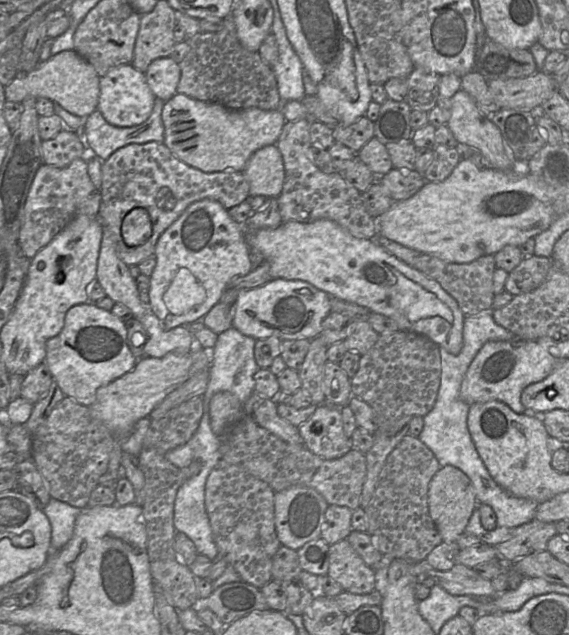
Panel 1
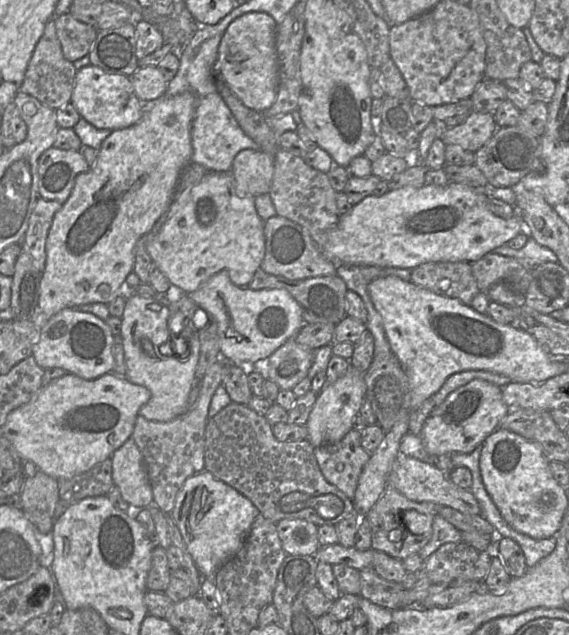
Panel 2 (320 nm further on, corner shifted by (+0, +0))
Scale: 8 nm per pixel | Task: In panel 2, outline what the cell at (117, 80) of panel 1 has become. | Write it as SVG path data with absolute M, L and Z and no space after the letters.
M92 64L77 71L70 102L94 127L112 131L135 125L142 119L145 109L145 104L135 94L130 77L108 73Z

